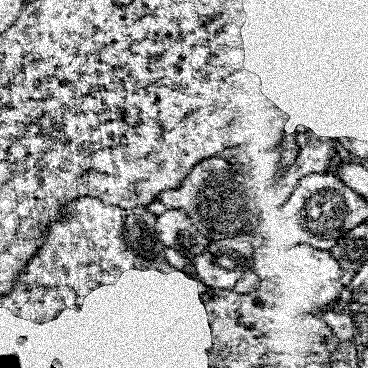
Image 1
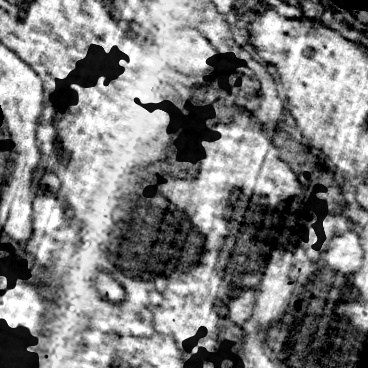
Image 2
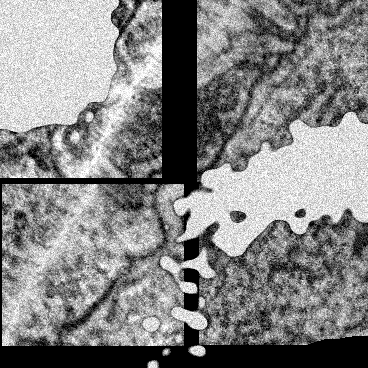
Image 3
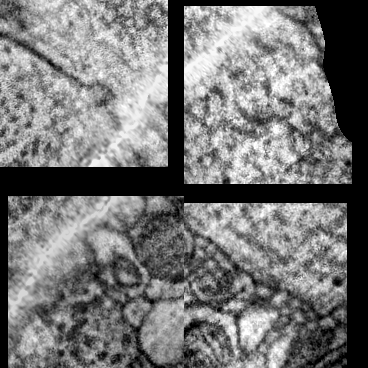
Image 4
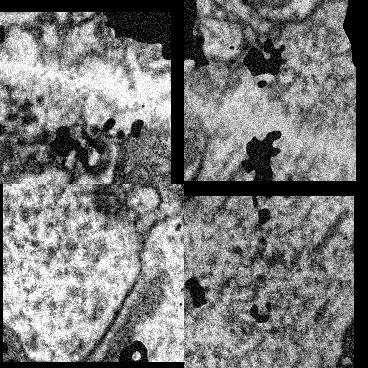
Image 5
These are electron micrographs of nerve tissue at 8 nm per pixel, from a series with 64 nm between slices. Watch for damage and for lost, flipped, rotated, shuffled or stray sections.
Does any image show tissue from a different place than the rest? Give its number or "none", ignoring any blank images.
2

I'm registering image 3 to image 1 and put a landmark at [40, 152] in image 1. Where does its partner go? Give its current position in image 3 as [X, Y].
[216, 297]

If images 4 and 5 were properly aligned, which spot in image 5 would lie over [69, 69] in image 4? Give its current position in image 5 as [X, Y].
[132, 302]

